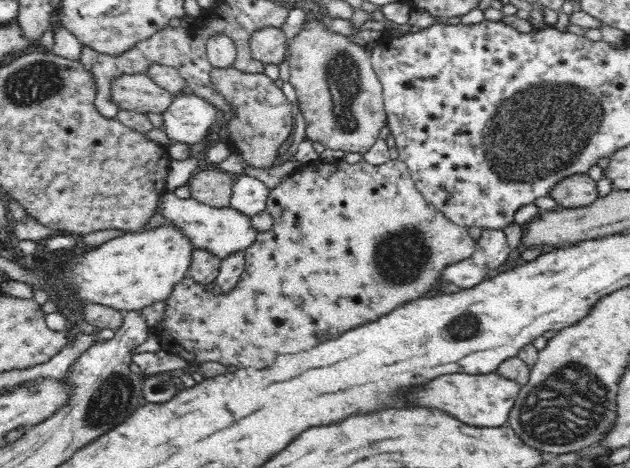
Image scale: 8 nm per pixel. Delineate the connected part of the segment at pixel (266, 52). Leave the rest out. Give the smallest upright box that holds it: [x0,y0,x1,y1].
[250,27,287,68]

